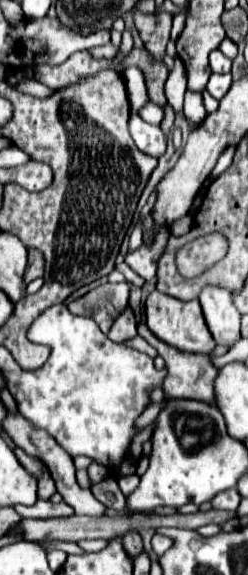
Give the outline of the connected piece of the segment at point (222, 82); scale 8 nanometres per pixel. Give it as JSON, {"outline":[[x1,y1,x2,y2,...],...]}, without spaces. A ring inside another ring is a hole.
{"outline":[[212,74,210,80,208,80,206,90,208,90,216,100,220,100,220,98,228,92,230,84,232,84,232,74]]}

